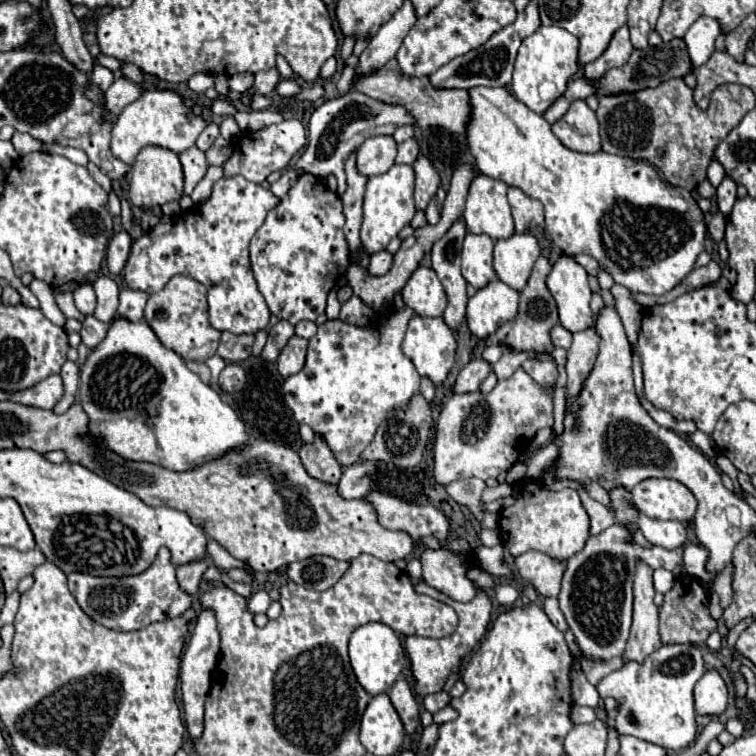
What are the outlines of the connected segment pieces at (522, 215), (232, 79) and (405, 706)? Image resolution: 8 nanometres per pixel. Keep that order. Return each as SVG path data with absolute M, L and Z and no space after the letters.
M509 188L509 204L515 218L515 230L519 234L543 224L543 204L527 196L521 188Z
M237 72L233 76L229 76L229 88L231 92L247 92L253 88L253 82L255 82L255 74L253 72Z
M397 680L389 690L389 698L405 726L405 732L415 734L419 728L419 710L417 710L415 694L411 692L411 686L407 684L407 680Z

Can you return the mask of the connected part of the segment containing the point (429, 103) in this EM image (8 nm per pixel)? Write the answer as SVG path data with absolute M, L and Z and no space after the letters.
M391 58L385 66L377 68L371 74L355 74L351 88L381 102L403 102L403 106L407 106L407 110L415 114L419 128L441 126L449 132L467 134L467 126L471 118L469 92L467 90L435 90L427 82L427 78L403 78L403 74L399 74L399 66L395 58Z

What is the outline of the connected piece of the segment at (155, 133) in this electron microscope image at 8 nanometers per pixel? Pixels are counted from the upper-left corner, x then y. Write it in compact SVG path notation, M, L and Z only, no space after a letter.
M147 90L141 98L125 106L123 112L117 116L117 122L113 126L111 154L125 164L133 164L139 150L145 146L161 146L179 154L195 144L197 136L206 126L204 119L192 122L191 110L183 104L181 94L173 90Z

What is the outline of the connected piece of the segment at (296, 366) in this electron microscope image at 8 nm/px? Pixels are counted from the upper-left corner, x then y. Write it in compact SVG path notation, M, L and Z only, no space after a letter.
M291 336L287 346L281 350L277 358L277 370L283 378L297 374L303 368L303 358L307 354L307 340L299 336Z

